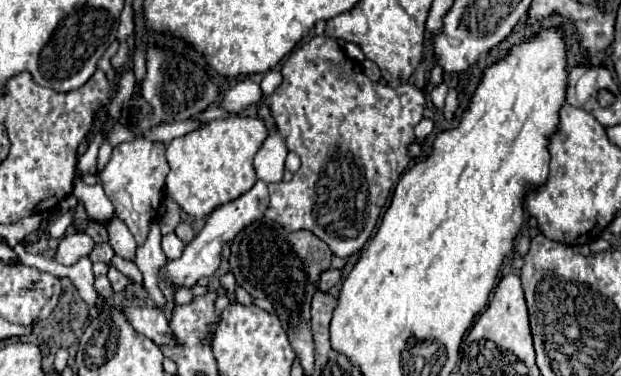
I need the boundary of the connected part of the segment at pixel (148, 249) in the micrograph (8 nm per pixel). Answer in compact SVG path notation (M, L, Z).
M152 223L152 231L150 231L146 243L136 249L134 263L144 277L144 289L150 295L150 299L158 307L164 307L164 297L162 297L162 291L158 287L158 277L160 277L160 269L164 267L164 263L168 259L160 247L160 241L162 241L162 235L158 229L158 223Z

